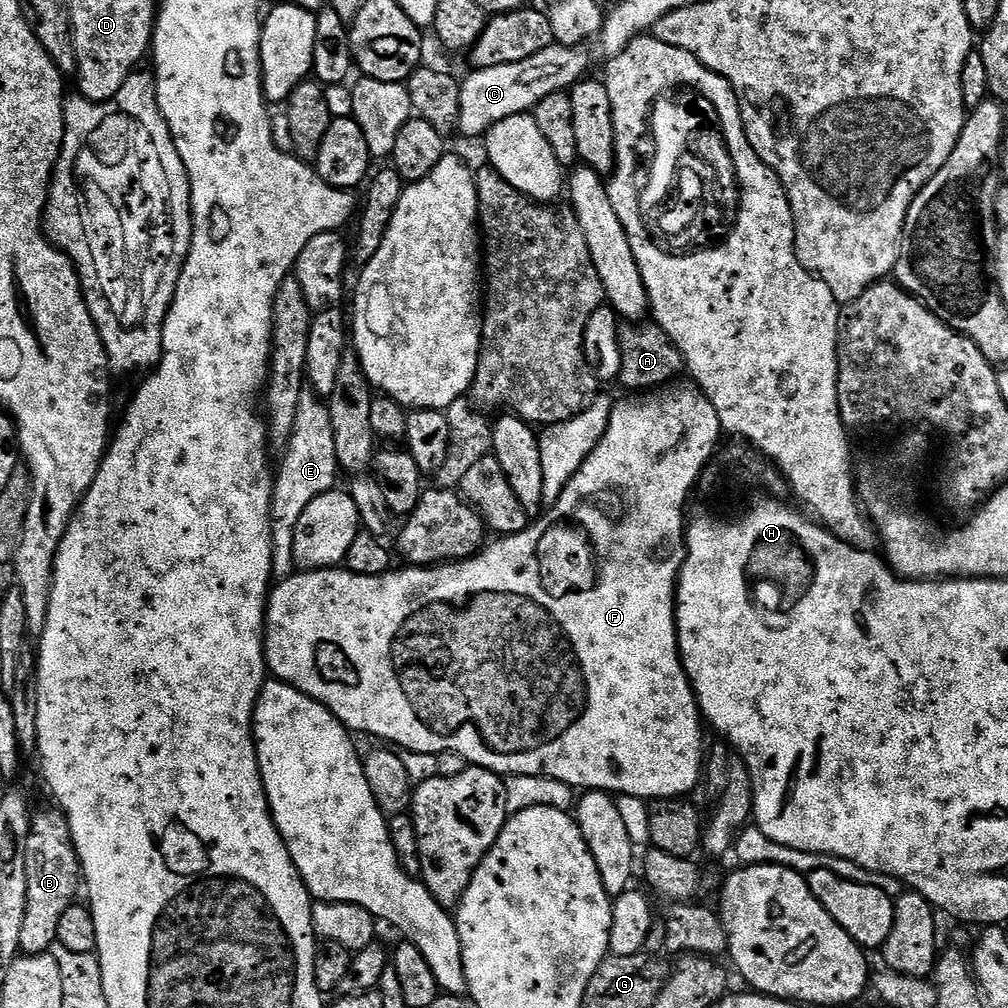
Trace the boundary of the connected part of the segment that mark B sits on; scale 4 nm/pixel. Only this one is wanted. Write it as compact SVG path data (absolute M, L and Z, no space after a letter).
M58 806L44 808L32 817L32 824L27 828L29 836L25 844L25 866L26 866L26 910L22 923L22 932L19 935L20 952L25 956L42 956L51 953L53 944L58 938L58 926L62 914L70 910L70 906L77 903L76 891L81 891L82 876L80 859L76 856L76 847L72 844L72 831L68 825L64 811Z

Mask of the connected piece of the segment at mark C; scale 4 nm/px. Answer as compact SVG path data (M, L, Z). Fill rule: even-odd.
M554 43L539 54L525 58L523 62L510 62L510 66L490 66L469 71L469 76L463 77L460 85L459 131L461 133L464 131L468 136L483 137L495 124L502 122L502 118L531 113L532 109L538 106L538 102L542 102L542 98L547 98L550 94L568 92L572 85L589 75L588 63L591 62L592 56L587 52L588 50L584 46L568 47Z

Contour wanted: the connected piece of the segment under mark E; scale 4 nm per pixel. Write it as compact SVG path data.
M304 387L298 398L298 414L294 422L292 439L286 445L288 453L274 476L272 486L272 575L277 581L285 580L297 571L294 562L294 526L302 518L306 506L322 494L337 487L336 447L334 446L334 426L330 422L327 403Z

